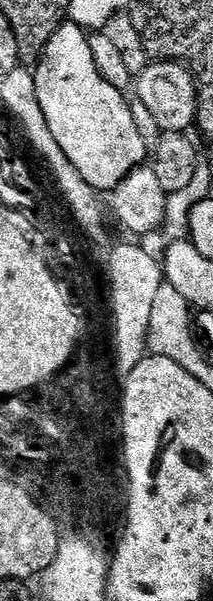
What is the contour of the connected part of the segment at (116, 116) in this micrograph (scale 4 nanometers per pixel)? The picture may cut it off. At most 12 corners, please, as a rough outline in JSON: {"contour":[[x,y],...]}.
{"contour":[[65,20],[32,71],[55,144],[112,192],[146,161],[90,35]]}

